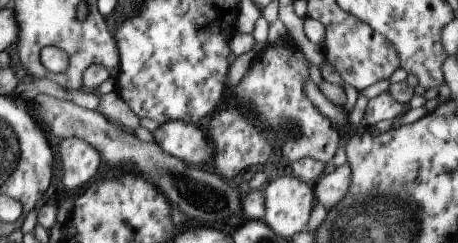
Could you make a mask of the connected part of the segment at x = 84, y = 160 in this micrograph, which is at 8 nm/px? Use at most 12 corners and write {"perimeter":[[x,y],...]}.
{"perimeter":[[73,136],[60,141],[67,192],[97,176],[95,146]]}

